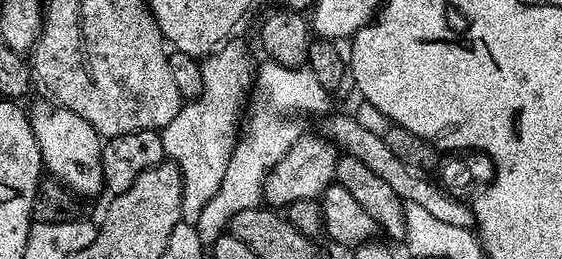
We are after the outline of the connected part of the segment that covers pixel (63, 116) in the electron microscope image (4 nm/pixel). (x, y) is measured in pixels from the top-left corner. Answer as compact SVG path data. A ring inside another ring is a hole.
M54 100L35 101L29 108L33 135L37 139L37 147L41 151L43 168L54 180L62 181L66 189L83 197L95 197L104 192L103 168L101 155L103 154L103 141L99 132L81 115L73 115L65 106Z

